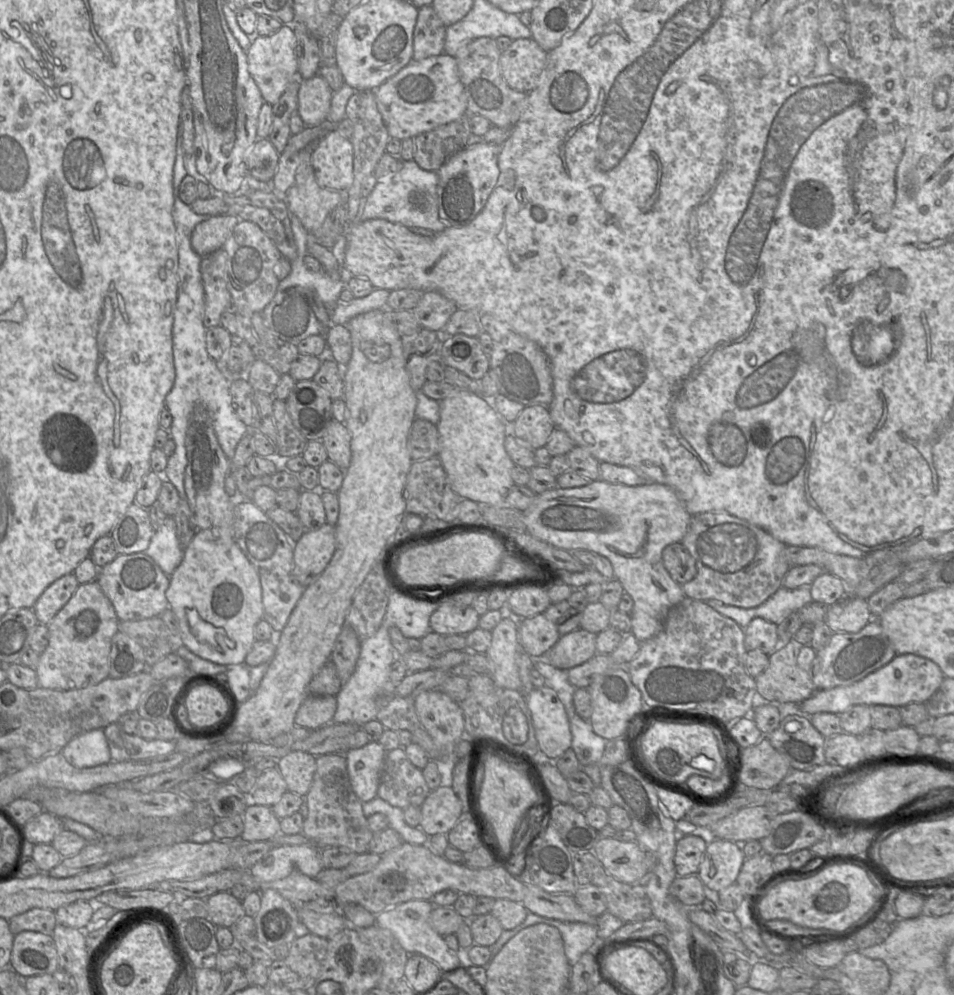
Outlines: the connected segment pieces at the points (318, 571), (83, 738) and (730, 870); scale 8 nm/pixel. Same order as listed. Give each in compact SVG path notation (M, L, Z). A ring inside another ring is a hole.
M328 523L319 529L305 531L301 538L294 544L294 575L303 586L311 585L325 570L335 552L335 526Z
M94 729L74 737L61 751L74 767L92 768L111 762L104 729Z
M709 837L698 877L707 890L720 891L736 881L744 860L741 844Z

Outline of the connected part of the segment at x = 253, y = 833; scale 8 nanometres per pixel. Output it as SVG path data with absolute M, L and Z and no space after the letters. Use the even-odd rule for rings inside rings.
M249 802L243 822L244 830L239 839L242 842L271 840L280 834L280 820L268 806Z

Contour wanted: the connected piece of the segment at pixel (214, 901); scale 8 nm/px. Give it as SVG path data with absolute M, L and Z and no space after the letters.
M219 892L206 899L207 920L216 927L233 926L245 915L242 902L230 892Z

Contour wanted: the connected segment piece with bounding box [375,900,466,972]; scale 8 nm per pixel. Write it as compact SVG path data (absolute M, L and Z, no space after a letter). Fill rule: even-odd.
M410 900L386 909L376 915L375 925L389 930L402 948L410 954L421 954L434 961L442 972L452 971L466 963L463 952L451 951L444 937L430 925L430 913L435 906L431 900Z

